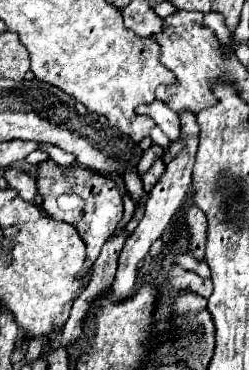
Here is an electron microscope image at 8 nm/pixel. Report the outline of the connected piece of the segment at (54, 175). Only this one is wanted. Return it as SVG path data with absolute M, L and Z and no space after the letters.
M47 160L39 166L37 174L37 188L43 196L43 210L55 218L69 222L77 228L77 232L83 236L87 244L87 258L85 258L85 268L93 268L101 244L115 232L121 216L123 216L123 200L121 192L115 180L105 178L101 174L95 174L91 170L85 170L81 166L69 166L63 168L55 164L53 160Z

